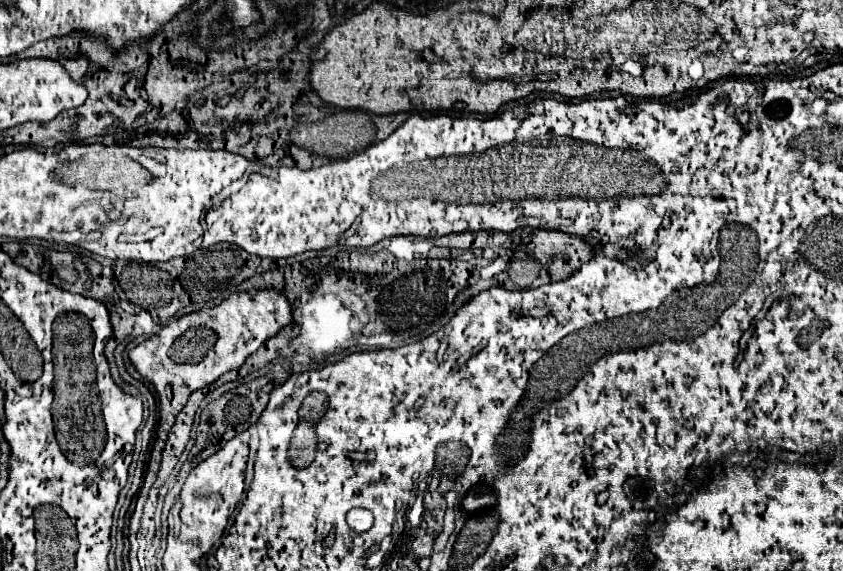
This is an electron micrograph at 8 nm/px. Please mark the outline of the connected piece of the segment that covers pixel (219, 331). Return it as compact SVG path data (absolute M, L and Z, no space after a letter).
M261 289L253 295L233 293L221 305L189 313L139 343L129 353L129 359L133 367L157 389L161 415L159 437L163 441L167 439L177 413L185 407L193 391L211 385L231 369L239 369L251 353L291 321L291 307L275 289Z

